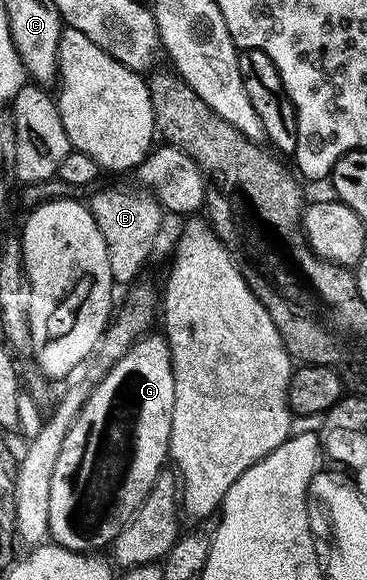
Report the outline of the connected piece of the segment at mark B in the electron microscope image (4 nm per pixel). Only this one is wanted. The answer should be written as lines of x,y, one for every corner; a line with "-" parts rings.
108,187
105,189
105,191
98,192
97,195
93,197
92,203
90,202
90,210
92,212
92,216
94,217
94,221
98,225
98,229
102,233
102,241
106,241
106,257
110,261
110,273
112,274
112,282
116,285
120,285
120,283
128,283
127,285
132,285
141,278
140,270
142,270
143,267
147,265
148,258
150,258
152,255
152,246
155,245
156,238
158,238
160,235
160,226
162,226
164,223
164,217
166,218
166,211
164,207
162,207
151,194
142,194
145,195
139,195
139,193
136,191
123,191
123,189
120,187

